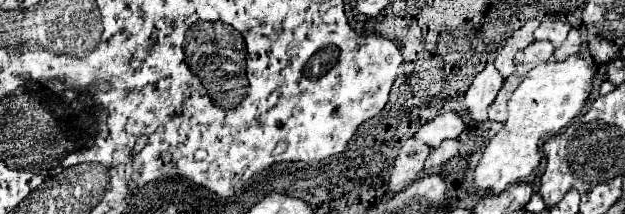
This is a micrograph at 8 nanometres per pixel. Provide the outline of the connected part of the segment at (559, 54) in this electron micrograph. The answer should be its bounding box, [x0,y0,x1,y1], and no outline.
[553,28,581,60]

